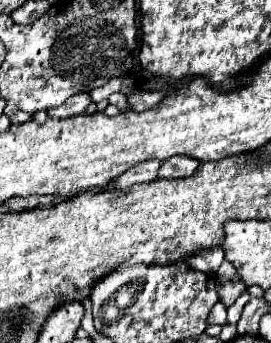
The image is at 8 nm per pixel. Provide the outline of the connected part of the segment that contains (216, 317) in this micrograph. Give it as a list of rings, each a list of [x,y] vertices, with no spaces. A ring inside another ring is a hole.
[[[221,302],[214,305],[208,316],[208,325],[225,325],[226,324],[226,306]]]

